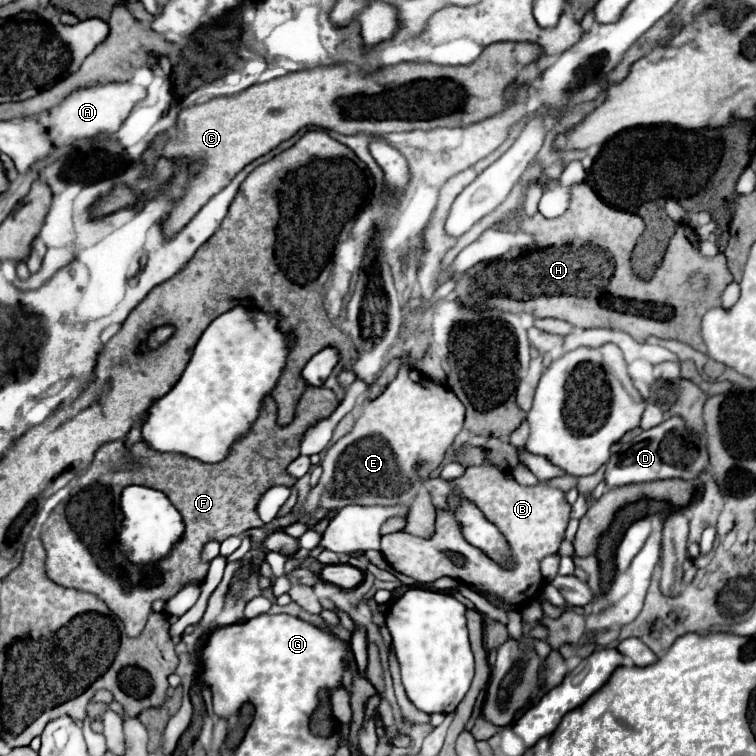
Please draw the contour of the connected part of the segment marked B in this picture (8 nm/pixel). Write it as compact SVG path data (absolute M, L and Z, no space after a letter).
M482 462L478 466L468 466L460 478L450 480L454 494L476 504L488 522L496 524L510 546L512 566L500 568L494 560L488 560L480 548L472 548L464 534L460 532L460 522L448 508L436 510L436 532L432 538L418 538L408 532L392 532L382 536L382 554L390 566L406 576L416 578L418 582L434 582L442 576L460 578L480 592L492 592L508 604L520 604L534 600L542 588L540 560L544 556L556 554L564 538L564 530L570 518L570 504L564 500L564 492L550 486L550 482L538 482L534 486L522 486L514 478L508 478L506 472L492 462Z

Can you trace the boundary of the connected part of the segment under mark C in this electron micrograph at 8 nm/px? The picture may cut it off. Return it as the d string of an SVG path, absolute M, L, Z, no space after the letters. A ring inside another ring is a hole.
M500 42L490 44L482 56L470 66L436 66L436 64L418 64L418 62L402 62L396 66L382 68L374 72L374 76L360 76L350 72L344 66L318 66L312 70L292 72L282 78L274 78L264 84L254 84L234 96L212 98L204 104L196 104L180 110L174 132L162 132L154 138L152 146L142 154L142 164L148 172L154 170L160 158L178 158L186 160L186 168L198 164L198 172L188 176L184 194L180 200L174 200L172 210L162 218L162 232L166 240L172 240L194 216L196 212L224 186L232 182L232 178L252 160L264 156L272 148L276 148L282 140L292 138L298 130L306 126L320 126L324 130L334 130L340 134L390 134L390 132L406 132L406 130L432 130L432 128L456 128L468 126L490 116L504 112L514 98L514 92L520 86L530 86L532 80L540 76L538 62L542 58L540 46L532 42Z

